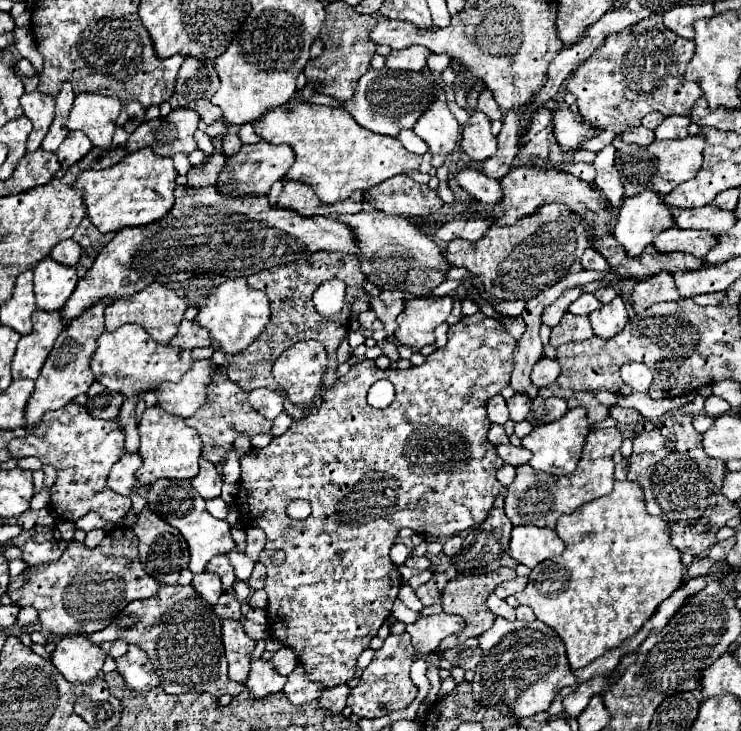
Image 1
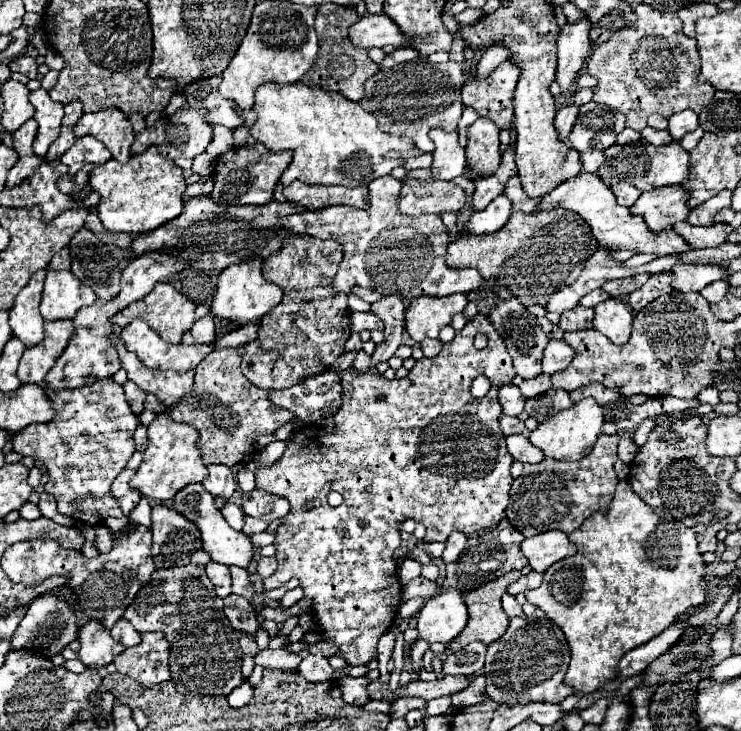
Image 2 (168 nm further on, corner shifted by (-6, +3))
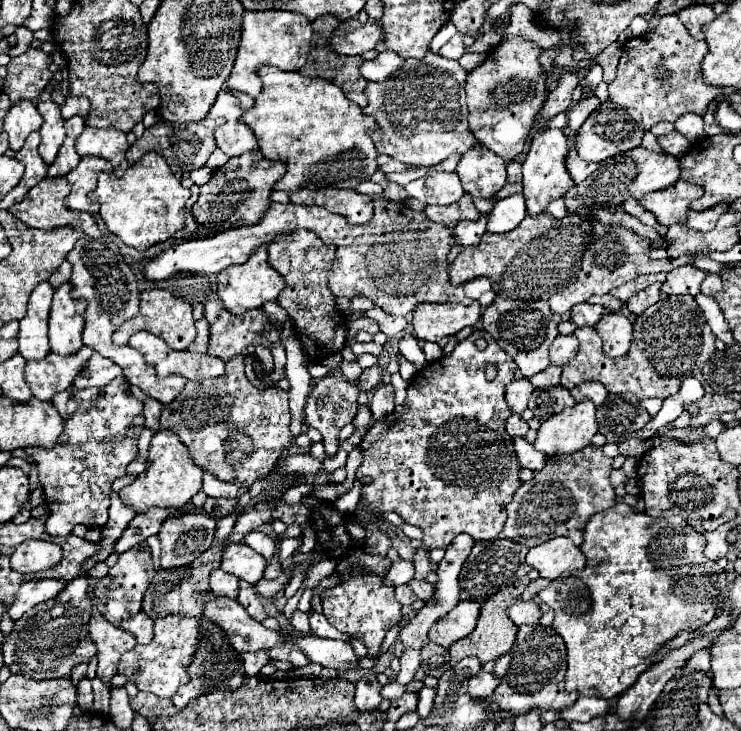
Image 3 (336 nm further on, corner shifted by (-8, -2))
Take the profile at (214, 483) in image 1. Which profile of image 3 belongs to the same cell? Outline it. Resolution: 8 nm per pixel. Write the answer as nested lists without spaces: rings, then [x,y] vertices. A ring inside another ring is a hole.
[[[204,472],[204,494],[216,496],[216,498],[238,498],[238,488],[234,482],[224,482],[212,476],[210,472]]]

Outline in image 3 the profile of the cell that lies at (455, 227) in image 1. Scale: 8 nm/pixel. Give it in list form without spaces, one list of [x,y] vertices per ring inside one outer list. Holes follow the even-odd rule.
[[[514,194],[504,200],[498,200],[494,206],[494,212],[488,214],[488,232],[510,232],[514,230],[526,216],[524,196]]]

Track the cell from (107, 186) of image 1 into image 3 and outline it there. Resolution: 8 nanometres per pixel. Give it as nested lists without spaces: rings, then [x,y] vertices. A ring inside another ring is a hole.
[[[144,154],[136,164],[132,164],[122,178],[112,172],[98,176],[98,186],[90,194],[90,200],[100,204],[100,216],[106,228],[116,234],[124,244],[134,246],[136,250],[146,250],[158,242],[164,242],[174,236],[174,232],[184,228],[186,200],[190,190],[180,184],[166,160],[156,154]]]

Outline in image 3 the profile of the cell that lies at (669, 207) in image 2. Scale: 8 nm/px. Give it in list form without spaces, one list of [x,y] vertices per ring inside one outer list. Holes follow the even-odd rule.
[[[678,180],[670,188],[646,194],[640,200],[640,206],[652,212],[656,220],[666,228],[672,224],[686,224],[686,212],[690,210],[690,202],[700,198],[702,192],[702,186]]]

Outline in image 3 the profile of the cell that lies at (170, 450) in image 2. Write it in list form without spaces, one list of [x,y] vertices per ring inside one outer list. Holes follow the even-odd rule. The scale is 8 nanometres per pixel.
[[[158,430],[150,442],[148,468],[136,478],[134,484],[122,488],[120,496],[126,504],[134,506],[136,512],[146,512],[150,506],[184,506],[196,492],[202,490],[202,474],[204,470],[192,462],[188,448],[180,442],[180,438],[172,430]]]

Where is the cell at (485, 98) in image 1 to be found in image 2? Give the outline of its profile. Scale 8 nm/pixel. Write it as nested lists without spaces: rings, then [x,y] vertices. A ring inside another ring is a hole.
[[[506,59],[486,79],[468,79],[462,87],[464,107],[472,107],[480,117],[492,119],[500,129],[512,129],[512,99],[518,77],[520,67],[514,59]]]

